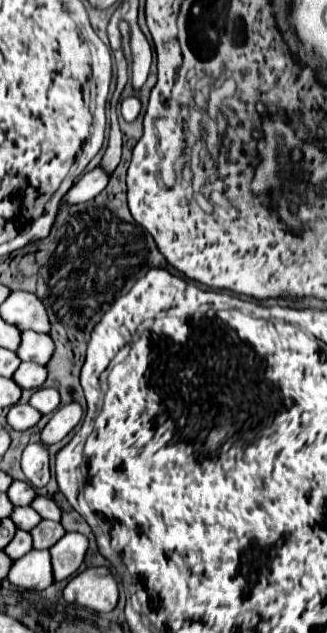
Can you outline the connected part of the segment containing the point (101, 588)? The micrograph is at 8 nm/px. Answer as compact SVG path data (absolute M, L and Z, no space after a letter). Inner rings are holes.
M106 566L86 568L68 582L64 598L96 612L110 612L118 604L118 582Z

